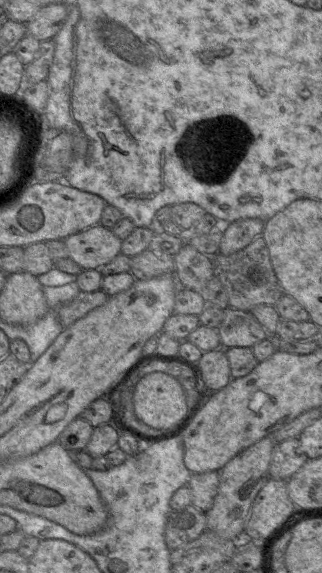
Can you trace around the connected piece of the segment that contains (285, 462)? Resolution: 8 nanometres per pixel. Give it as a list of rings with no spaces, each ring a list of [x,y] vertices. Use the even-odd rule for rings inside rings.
[[[298,438],[275,444],[269,464],[269,478],[287,481],[306,462]]]

